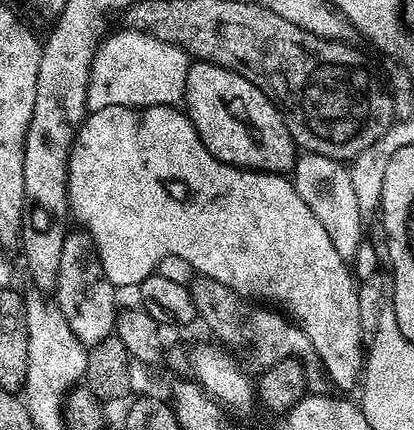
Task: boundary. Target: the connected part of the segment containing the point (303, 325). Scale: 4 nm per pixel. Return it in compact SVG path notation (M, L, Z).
M109 106L105 109L89 111L83 124L76 131L68 159L68 207L75 223L77 220L80 223L77 225L92 235L92 241L96 243L96 252L102 262L102 270L106 270L106 278L110 278L110 282L115 284L117 289L124 290L131 284L132 287L139 286L147 276L151 276L156 271L158 262L162 262L166 254L178 254L178 258L186 258L186 262L190 262L193 273L222 282L222 286L226 286L231 292L237 292L242 298L253 296L256 300L269 300L272 303L269 305L279 309L284 316L307 334L308 341L316 351L317 361L321 365L324 363L322 368L330 384L341 388L336 390L344 394L357 391L366 359L366 348L362 343L364 340L362 326L359 325L358 284L350 271L349 261L344 260L342 254L338 254L330 234L326 234L322 222L314 218L310 206L306 206L306 202L298 198L298 190L287 175L274 172L252 172L248 168L235 168L233 164L214 158L214 154L210 154L210 150L206 150L206 146L201 142L192 121L179 107Z

